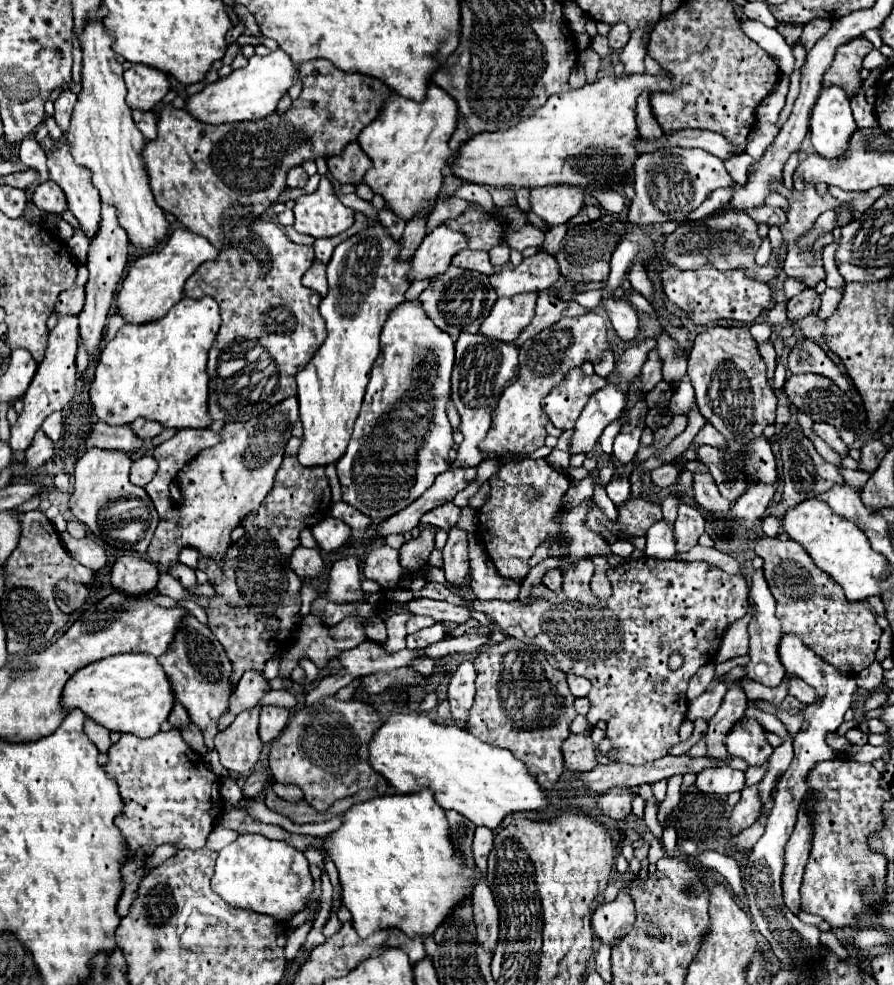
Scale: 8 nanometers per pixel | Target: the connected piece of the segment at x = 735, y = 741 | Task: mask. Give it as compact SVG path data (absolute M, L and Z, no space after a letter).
M745 716L733 726L725 744L731 756L743 758L749 766L763 766L773 752L761 724L755 718Z

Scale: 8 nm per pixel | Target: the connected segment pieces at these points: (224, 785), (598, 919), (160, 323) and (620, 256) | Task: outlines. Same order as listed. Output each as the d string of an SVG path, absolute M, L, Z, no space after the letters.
M231 778L221 780L220 792L221 796L223 796L223 800L225 800L227 804L235 804L235 802L241 798L241 788L239 788L237 782L231 780Z
M627 884L621 886L613 902L599 904L591 918L593 930L603 942L611 944L613 940L625 936L635 922L635 906L627 888L629 888Z
M211 296L203 298L181 298L163 318L143 322L143 324L123 324L115 338L107 342L101 352L95 380L91 384L89 396L95 414L107 424L131 424L137 416L161 422L171 428L207 428L211 416L207 412L207 352L217 336L221 324L219 306Z
M631 240L619 242L619 246L615 248L613 258L611 258L611 274L605 280L605 288L601 290L601 296L613 296L615 294L615 290L621 286L623 278L627 276L629 268L633 266L633 260L635 260L639 250L641 250L641 246L637 242L631 242Z

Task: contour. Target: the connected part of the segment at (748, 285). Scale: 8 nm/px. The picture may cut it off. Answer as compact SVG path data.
M663 262L661 280L665 296L681 310L689 312L695 324L709 324L721 318L731 318L749 324L761 314L763 308L771 306L771 288L765 282L755 282L747 278L743 270L719 272L711 266L703 266L699 270L679 270Z

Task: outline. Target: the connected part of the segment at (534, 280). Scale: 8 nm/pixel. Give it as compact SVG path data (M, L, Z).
M539 250L535 256L525 258L519 268L503 266L489 278L499 296L515 296L521 292L539 292L551 288L559 280L559 268L551 254Z

